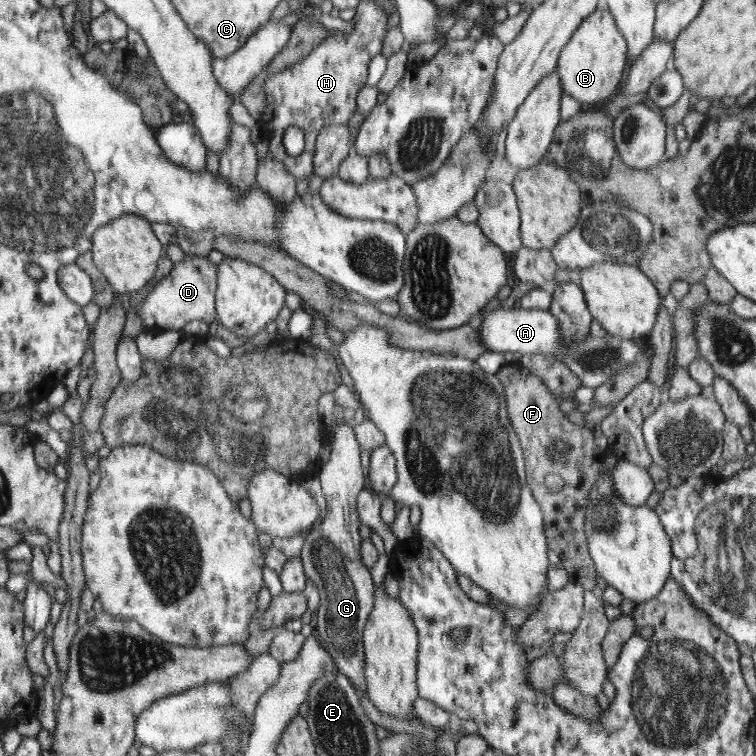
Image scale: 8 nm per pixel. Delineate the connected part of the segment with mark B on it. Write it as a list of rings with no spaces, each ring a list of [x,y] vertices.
[[[597,9],[586,18],[559,56],[555,72],[560,76],[563,90],[580,104],[610,101],[628,70],[627,42],[609,10]]]

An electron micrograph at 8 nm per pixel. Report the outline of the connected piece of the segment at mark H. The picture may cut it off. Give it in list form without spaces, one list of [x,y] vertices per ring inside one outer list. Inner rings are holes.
[[[360,1],[352,19],[353,30],[331,31],[331,36],[314,47],[308,56],[282,73],[268,76],[265,82],[267,105],[259,120],[260,128],[270,138],[270,157],[284,163],[297,179],[310,180],[315,171],[316,143],[326,126],[346,125],[357,112],[357,97],[366,85],[368,62],[382,52],[389,26],[387,15],[379,3]],[[348,46],[348,48],[338,48]],[[298,126],[304,132],[306,147],[302,154],[290,157],[283,146],[284,130]]]

